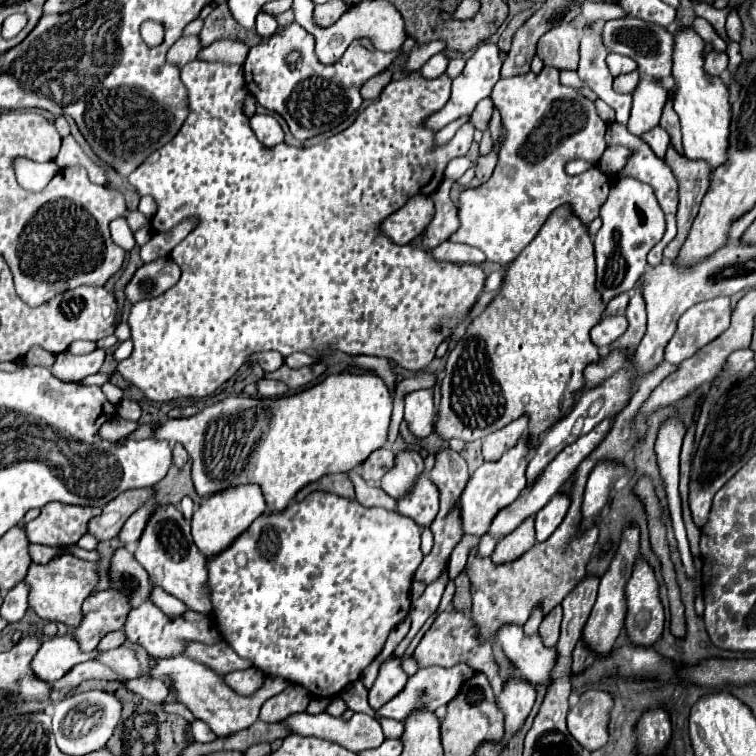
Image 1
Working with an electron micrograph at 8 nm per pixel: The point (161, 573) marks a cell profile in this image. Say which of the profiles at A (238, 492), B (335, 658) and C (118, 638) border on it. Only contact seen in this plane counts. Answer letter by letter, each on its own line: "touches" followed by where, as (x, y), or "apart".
A: touches (194, 541)
B: touches (207, 587)
C: apart

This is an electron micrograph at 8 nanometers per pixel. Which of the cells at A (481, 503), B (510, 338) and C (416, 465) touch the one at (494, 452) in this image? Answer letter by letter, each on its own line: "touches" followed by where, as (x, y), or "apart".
A: touches (506, 450)
B: touches (510, 422)
C: apart

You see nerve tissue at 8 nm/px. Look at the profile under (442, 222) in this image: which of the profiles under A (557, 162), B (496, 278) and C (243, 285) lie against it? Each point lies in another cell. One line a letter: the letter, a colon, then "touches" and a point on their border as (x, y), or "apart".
A: touches (458, 226)
B: apart
C: touches (437, 187)

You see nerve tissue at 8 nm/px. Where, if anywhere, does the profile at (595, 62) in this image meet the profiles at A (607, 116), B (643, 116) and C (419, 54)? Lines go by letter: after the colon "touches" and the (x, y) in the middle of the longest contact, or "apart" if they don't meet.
A: touches (610, 107)
B: touches (630, 109)
C: apart

